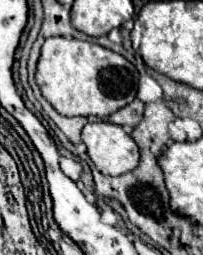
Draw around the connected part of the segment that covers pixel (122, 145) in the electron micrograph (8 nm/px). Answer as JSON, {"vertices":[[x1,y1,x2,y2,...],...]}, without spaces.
{"vertices":[[88,122,82,130,82,140,88,148,88,156,94,166,108,176,120,176,130,172,140,162,138,144,118,124,112,122]]}

